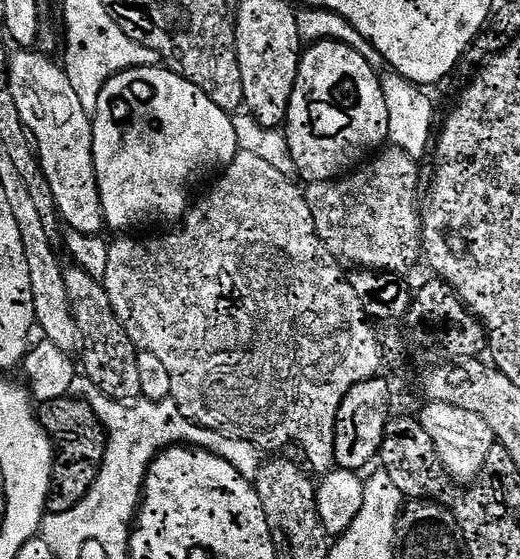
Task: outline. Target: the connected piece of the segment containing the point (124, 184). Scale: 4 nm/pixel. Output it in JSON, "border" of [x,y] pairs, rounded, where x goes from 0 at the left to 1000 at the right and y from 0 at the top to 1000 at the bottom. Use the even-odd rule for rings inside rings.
{"border":[[[310,116],[302,118],[263,118],[262,122],[254,122],[252,125],[233,125],[229,132],[223,136],[215,136],[210,140],[208,145],[200,150],[200,157],[192,165],[192,172],[188,174],[188,184],[185,186],[185,193],[177,200],[177,216],[181,222],[181,242],[177,243],[177,279],[181,281],[181,299],[185,301],[185,315],[188,317],[188,335],[192,336],[192,358],[196,360],[196,388],[200,392],[202,403],[206,406],[212,404],[219,411],[219,415],[250,415],[256,411],[250,411],[256,408],[256,404],[281,404],[287,401],[287,397],[335,397],[327,401],[342,401],[352,395],[358,388],[358,377],[362,370],[367,367],[369,352],[365,354],[365,331],[371,329],[373,324],[379,322],[379,318],[388,318],[394,315],[394,311],[410,313],[413,308],[425,306],[429,301],[433,301],[442,288],[458,277],[460,267],[462,267],[462,256],[458,256],[458,233],[454,227],[450,227],[450,218],[440,202],[437,199],[431,199],[419,191],[419,188],[402,175],[396,166],[392,166],[390,161],[385,157],[377,157],[377,150],[369,150],[363,147],[358,140],[348,140],[344,132],[335,132],[323,123],[313,122]]]}

